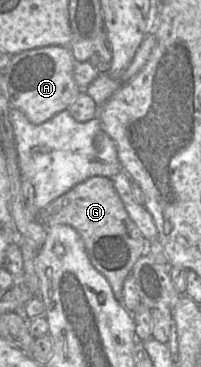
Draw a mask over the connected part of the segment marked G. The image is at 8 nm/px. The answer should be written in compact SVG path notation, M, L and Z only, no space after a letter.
M94 176L77 184L41 212L41 222L46 227L66 224L79 233L90 262L107 279L115 299L124 307L124 281L137 260L146 253L148 241L129 217L112 179Z

